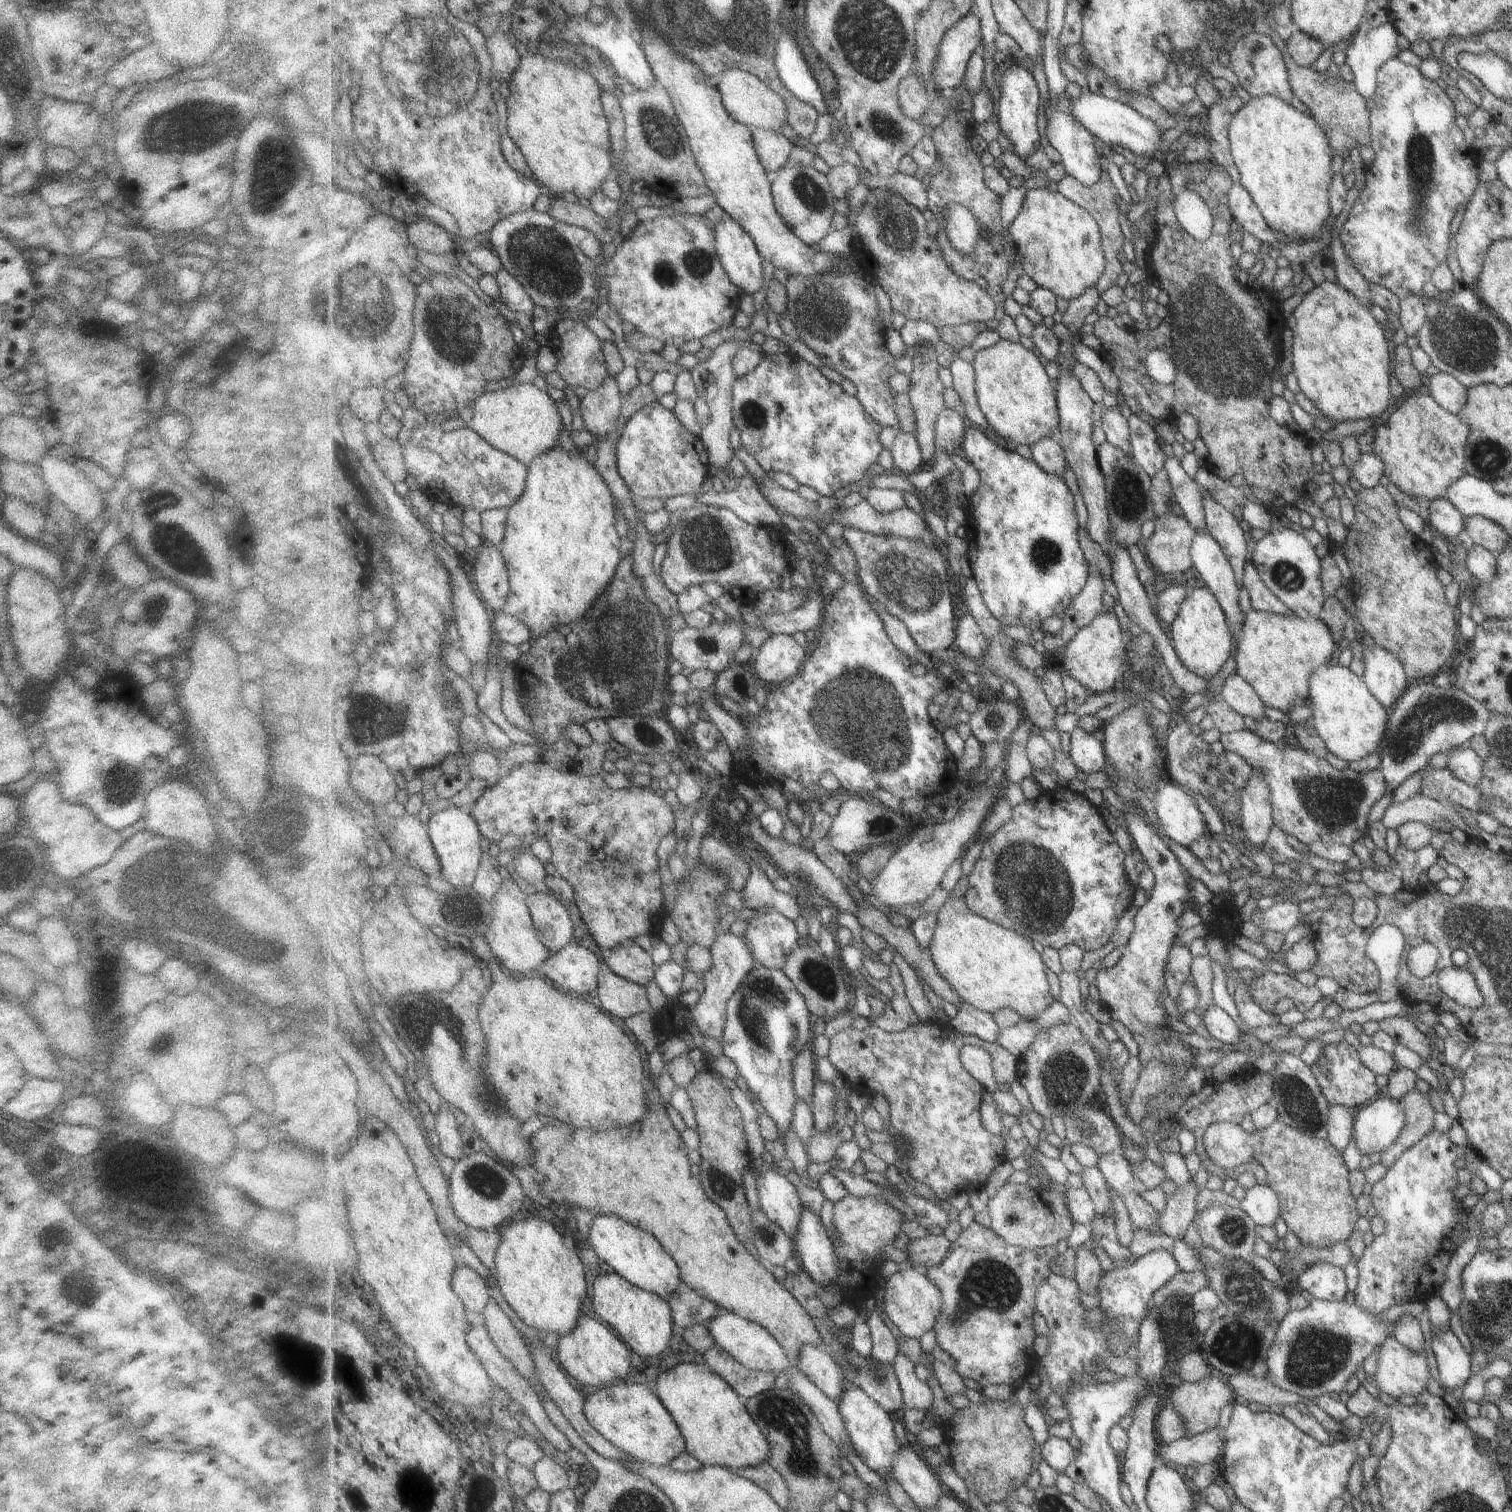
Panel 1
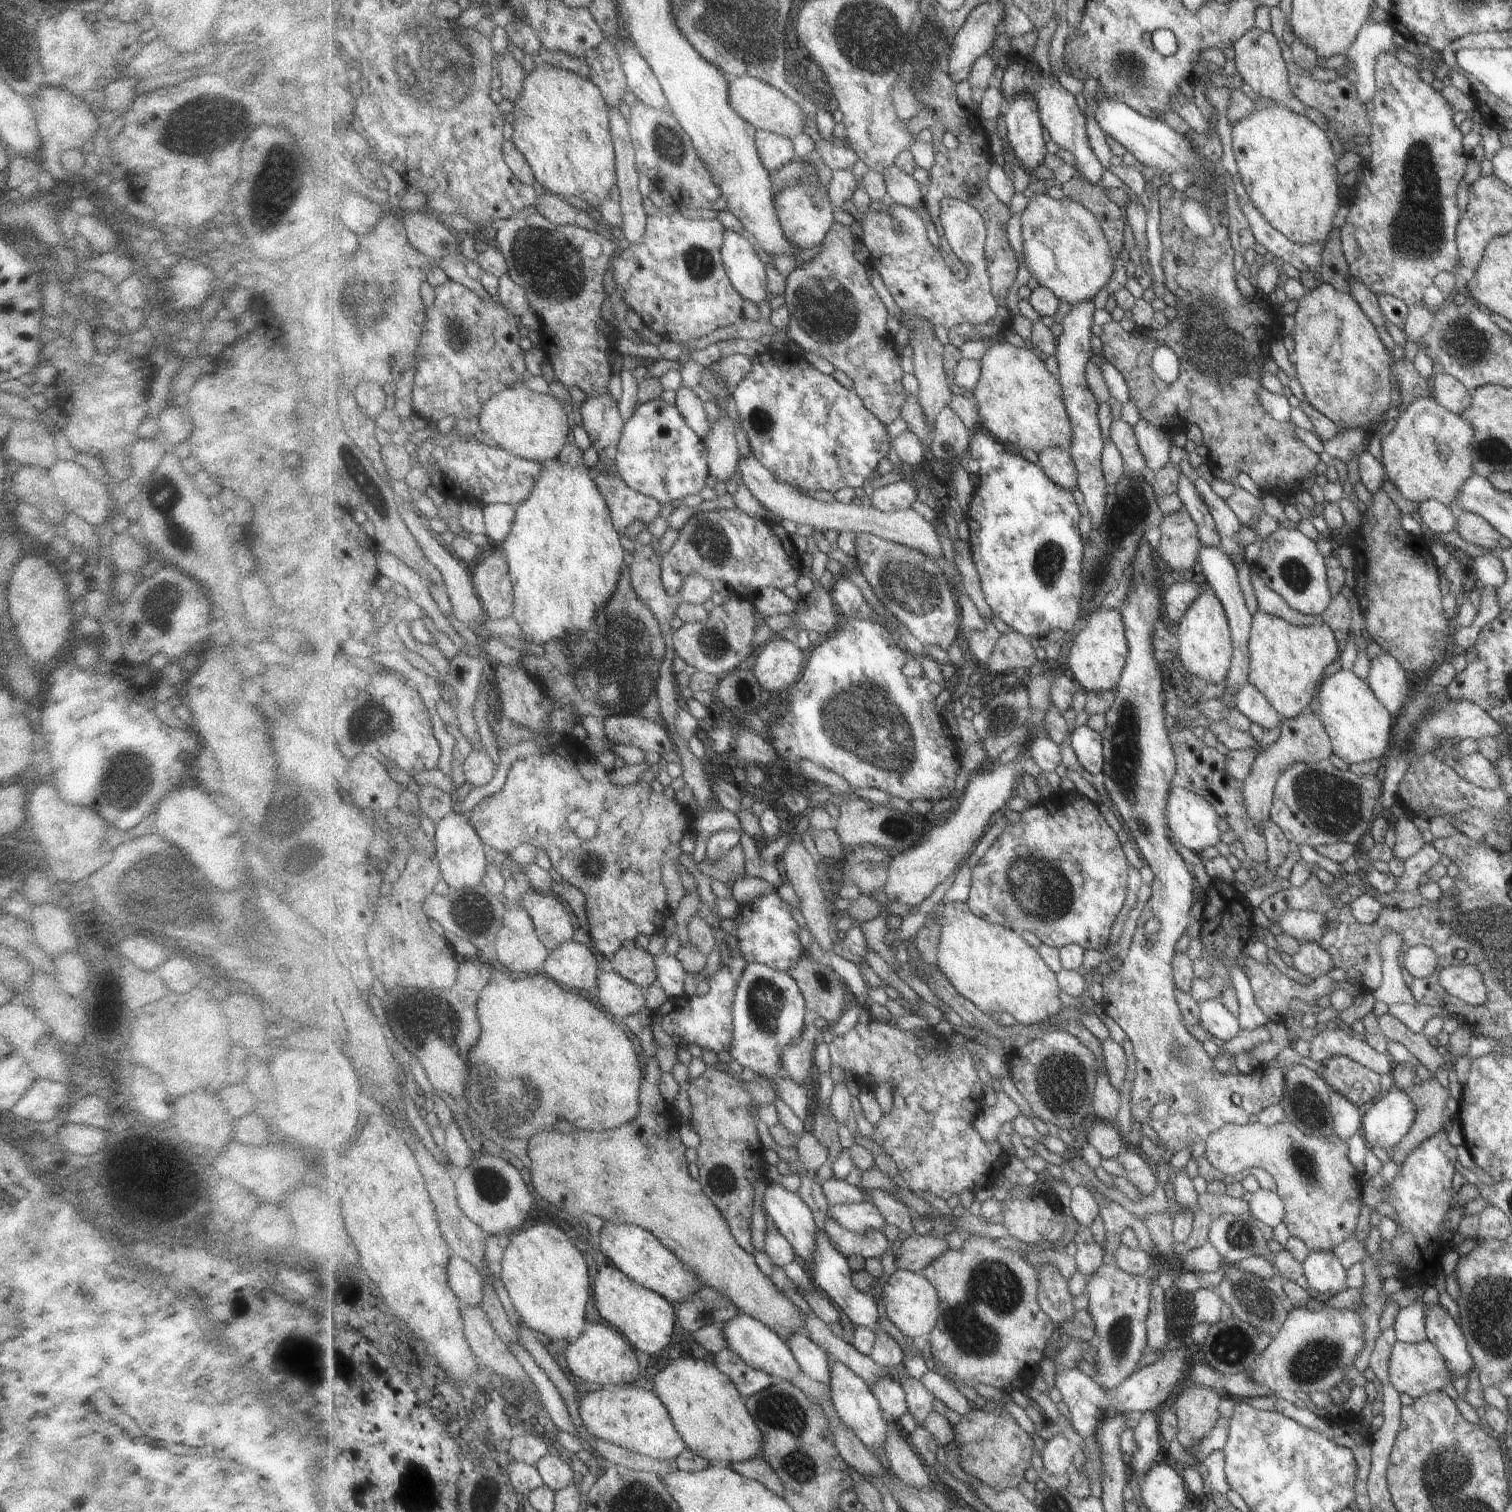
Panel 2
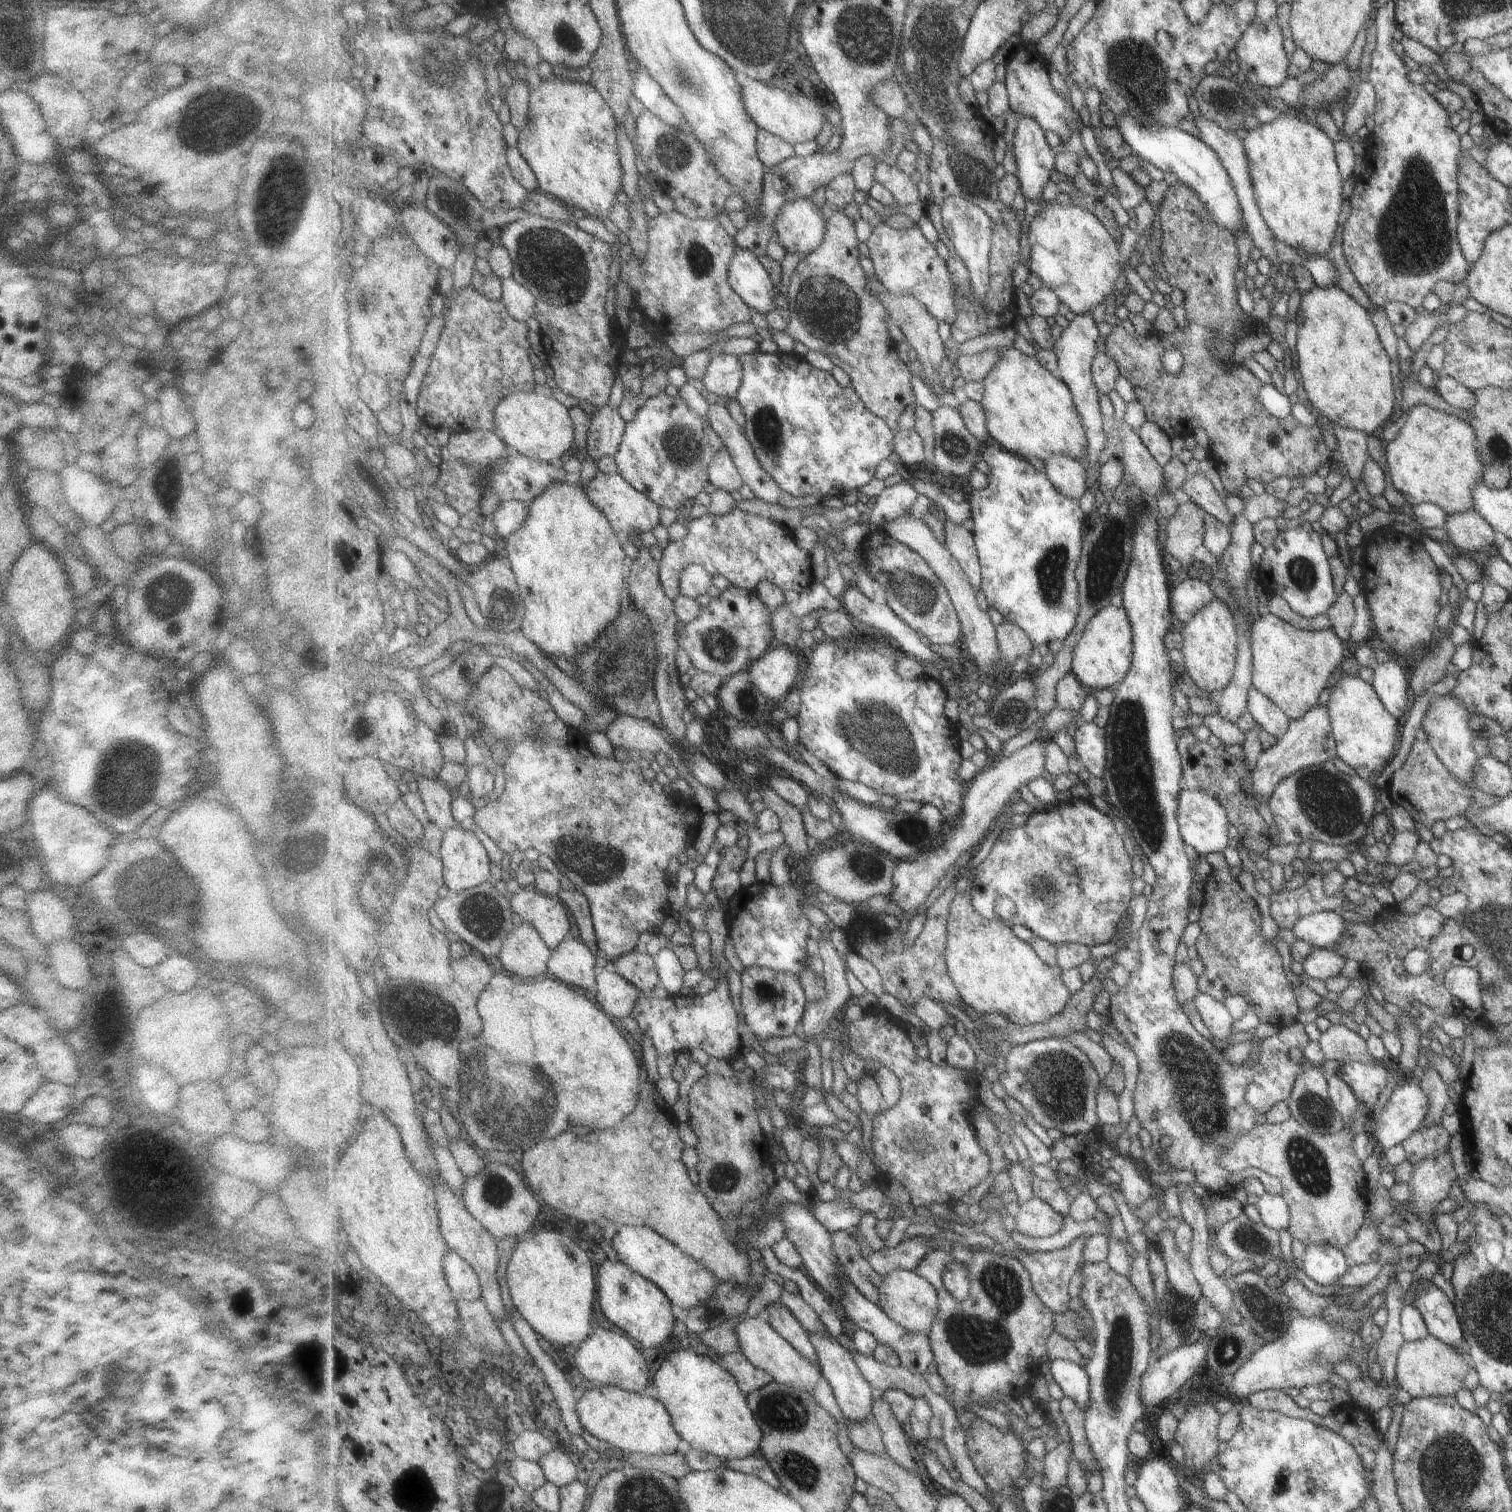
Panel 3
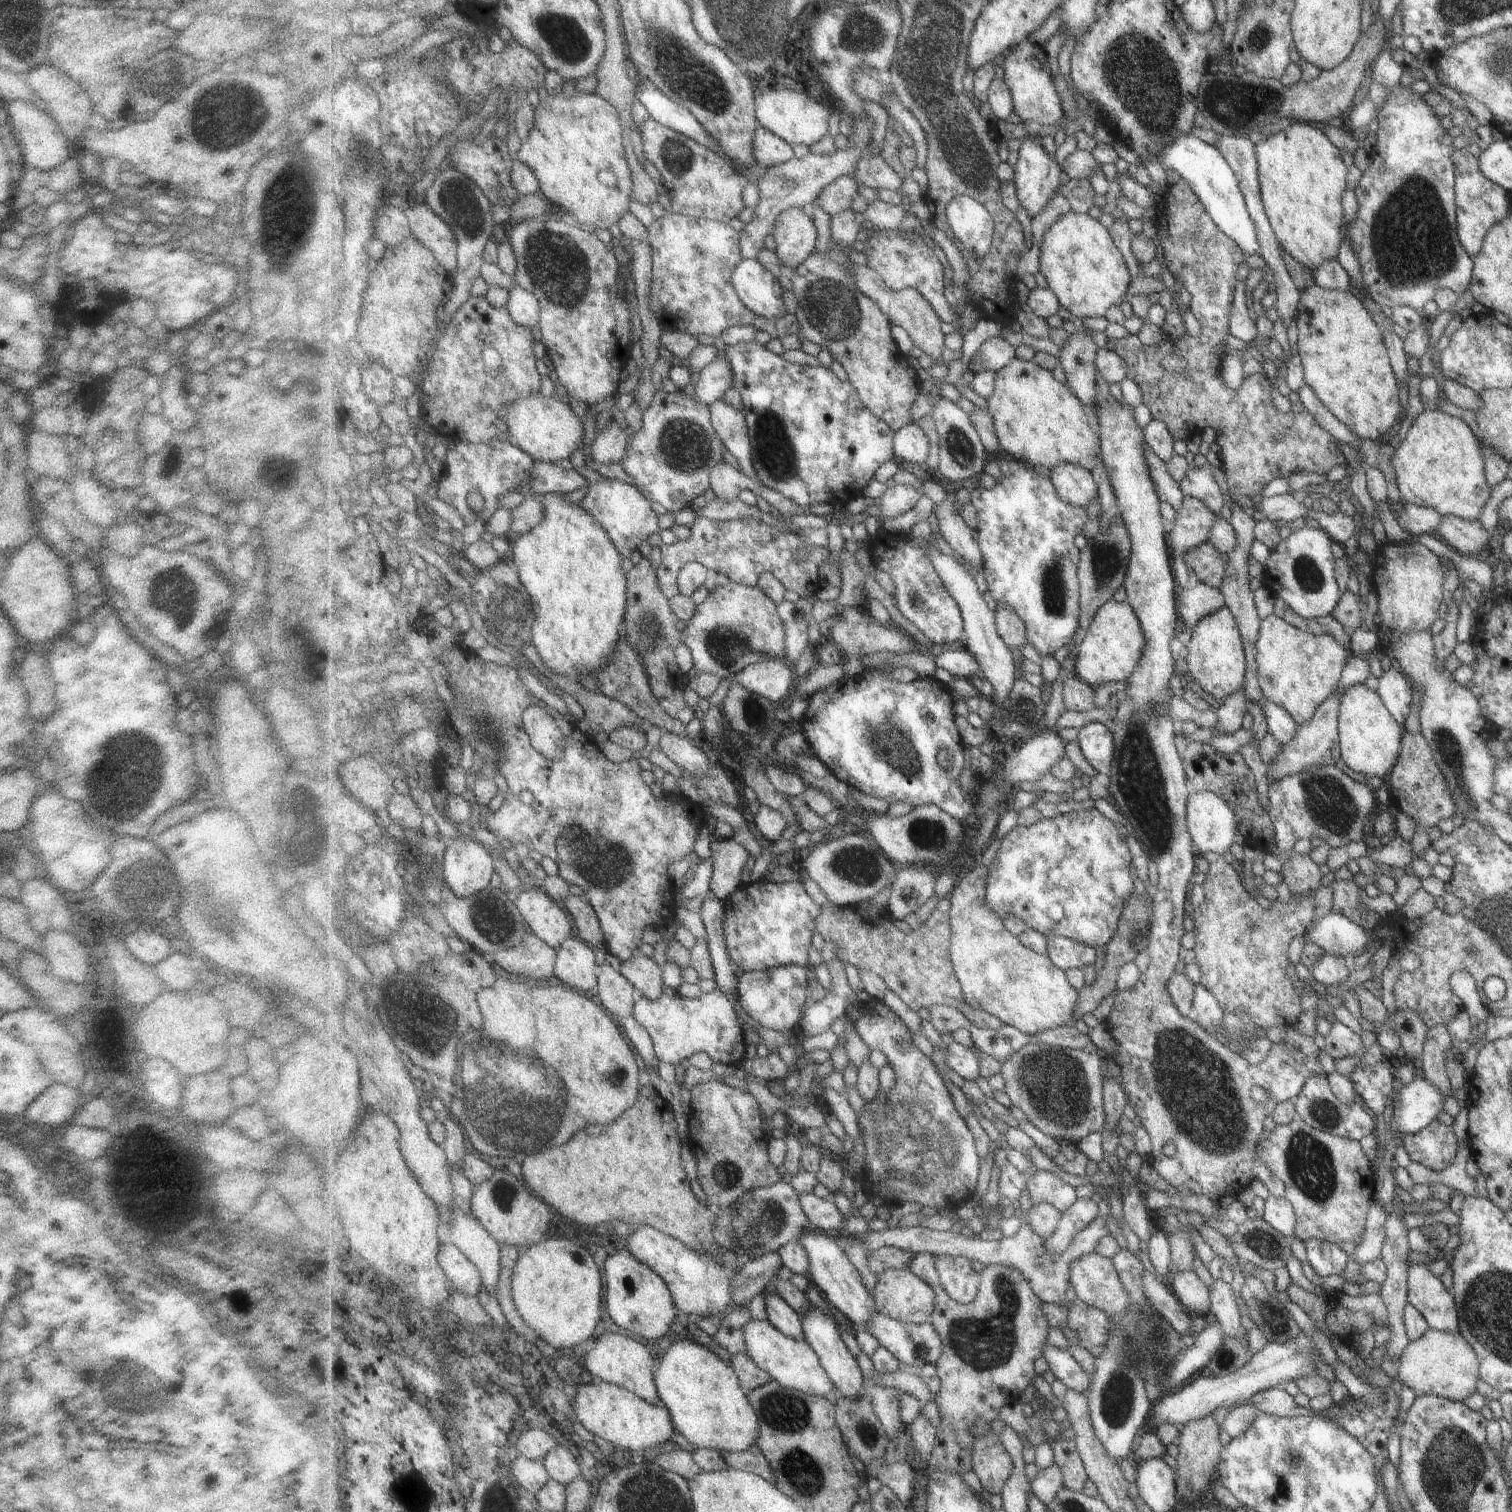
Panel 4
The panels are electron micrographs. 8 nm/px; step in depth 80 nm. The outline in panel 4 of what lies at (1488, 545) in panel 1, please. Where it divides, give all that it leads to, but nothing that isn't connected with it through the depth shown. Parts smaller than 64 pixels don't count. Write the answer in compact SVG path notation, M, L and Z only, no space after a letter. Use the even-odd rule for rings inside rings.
M1455 515L1442 516L1435 529L1434 535L1442 543L1462 555L1483 551L1490 538L1490 532L1481 528L1477 519L1468 521Z

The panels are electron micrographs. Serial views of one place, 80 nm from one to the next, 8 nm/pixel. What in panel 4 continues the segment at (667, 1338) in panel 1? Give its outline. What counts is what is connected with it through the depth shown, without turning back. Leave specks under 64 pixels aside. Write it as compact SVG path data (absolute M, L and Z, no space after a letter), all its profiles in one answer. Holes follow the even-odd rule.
M618 1244L616 1253L607 1256L603 1265L606 1278L606 1305L617 1330L643 1340L655 1340L667 1334L679 1310L667 1281L649 1265L641 1262L627 1247Z

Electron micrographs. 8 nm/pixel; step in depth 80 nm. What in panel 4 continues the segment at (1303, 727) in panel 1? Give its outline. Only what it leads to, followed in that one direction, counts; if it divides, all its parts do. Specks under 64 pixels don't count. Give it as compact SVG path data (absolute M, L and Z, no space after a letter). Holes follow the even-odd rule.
M1331 693L1314 710L1312 717L1301 725L1297 725L1295 734L1286 743L1281 745L1280 751L1276 754L1270 763L1265 763L1267 782L1277 780L1278 778L1292 775L1301 771L1303 766L1315 765L1338 765L1338 732L1337 715L1340 705L1340 693Z

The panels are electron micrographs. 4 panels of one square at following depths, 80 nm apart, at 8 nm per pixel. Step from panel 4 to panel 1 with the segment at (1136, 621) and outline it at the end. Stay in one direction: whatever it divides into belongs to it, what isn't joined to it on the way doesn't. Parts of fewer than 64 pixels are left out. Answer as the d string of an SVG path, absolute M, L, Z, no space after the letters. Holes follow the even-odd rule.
M1113 611L1097 614L1075 634L1061 653L1064 668L1085 688L1097 694L1107 690L1119 690L1121 678L1126 671L1127 641L1125 632L1119 626L1119 618Z

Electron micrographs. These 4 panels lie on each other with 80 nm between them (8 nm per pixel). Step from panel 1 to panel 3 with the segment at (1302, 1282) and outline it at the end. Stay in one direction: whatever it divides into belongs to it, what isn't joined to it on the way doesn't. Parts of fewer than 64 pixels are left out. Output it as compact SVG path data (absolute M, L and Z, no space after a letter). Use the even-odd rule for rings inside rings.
M1310 1244L1304 1248L1299 1268L1318 1285L1335 1284L1347 1270L1348 1264L1340 1250L1324 1244Z

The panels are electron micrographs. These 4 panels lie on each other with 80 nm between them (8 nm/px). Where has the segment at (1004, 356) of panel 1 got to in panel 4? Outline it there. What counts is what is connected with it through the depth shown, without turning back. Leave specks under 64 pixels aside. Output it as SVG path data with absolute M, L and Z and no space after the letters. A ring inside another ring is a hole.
M1019 357L997 372L993 394L987 399L987 407L994 418L996 433L1004 453L1008 452L1020 462L1026 460L1031 466L1045 466L1051 471L1050 478L1059 498L1067 504L1084 507L1100 498L1100 483L1093 478L1091 470L1103 464L1102 438L1097 417L1084 402L1073 393L1070 386L1053 378L1051 370L1037 366L1033 360Z

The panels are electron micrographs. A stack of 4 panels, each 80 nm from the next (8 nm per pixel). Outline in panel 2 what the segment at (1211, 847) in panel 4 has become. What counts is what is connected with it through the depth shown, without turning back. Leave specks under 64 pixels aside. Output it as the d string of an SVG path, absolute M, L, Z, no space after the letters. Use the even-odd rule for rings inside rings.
M1174 786L1171 789L1170 802L1167 805L1166 813L1174 840L1192 849L1196 854L1199 855L1205 849L1217 846L1221 842L1223 830L1219 828L1219 820L1223 820L1223 818L1216 806L1203 798L1203 795L1195 794L1183 787Z

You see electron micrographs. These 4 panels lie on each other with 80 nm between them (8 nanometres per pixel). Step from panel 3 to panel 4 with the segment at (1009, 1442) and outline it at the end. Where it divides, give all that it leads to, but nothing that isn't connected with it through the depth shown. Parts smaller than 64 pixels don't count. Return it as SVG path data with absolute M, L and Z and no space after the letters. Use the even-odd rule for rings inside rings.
M991 1428L989 1433L982 1438L976 1439L974 1448L974 1472L980 1479L981 1485L990 1494L1001 1494L1006 1482L1014 1474L1015 1463L1013 1455L1007 1450L1003 1441L993 1434Z

